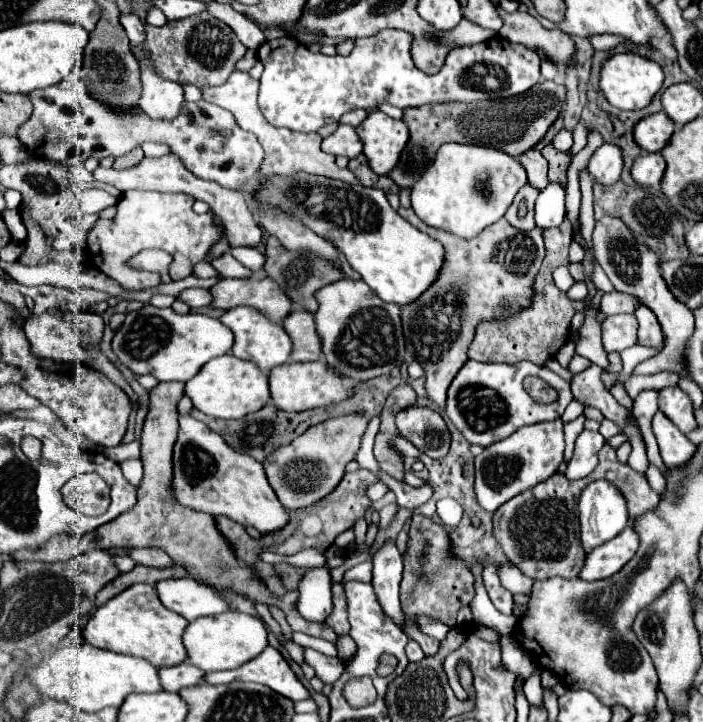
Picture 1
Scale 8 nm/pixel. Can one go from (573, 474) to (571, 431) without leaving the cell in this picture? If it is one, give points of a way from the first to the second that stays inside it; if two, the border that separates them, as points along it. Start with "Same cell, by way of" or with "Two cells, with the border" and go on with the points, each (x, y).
Two cells, with the border (568, 463), (572, 459), (577, 437), (580, 435), (580, 432), (582, 432), (582, 430), (585, 429)

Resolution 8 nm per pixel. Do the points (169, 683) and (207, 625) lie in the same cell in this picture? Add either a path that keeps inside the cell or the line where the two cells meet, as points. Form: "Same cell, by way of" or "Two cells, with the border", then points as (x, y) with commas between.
Two cells, with the border (186, 662), (194, 664), (194, 666), (201, 668), (205, 673)

